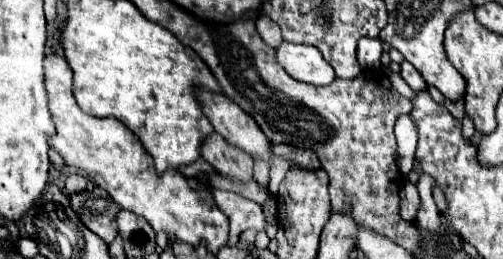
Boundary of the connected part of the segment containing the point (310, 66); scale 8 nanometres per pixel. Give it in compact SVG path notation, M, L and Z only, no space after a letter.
M283 42L277 48L277 60L285 68L285 72L299 82L313 86L327 86L335 80L331 64L323 60L321 52L317 52L317 48L313 46Z

